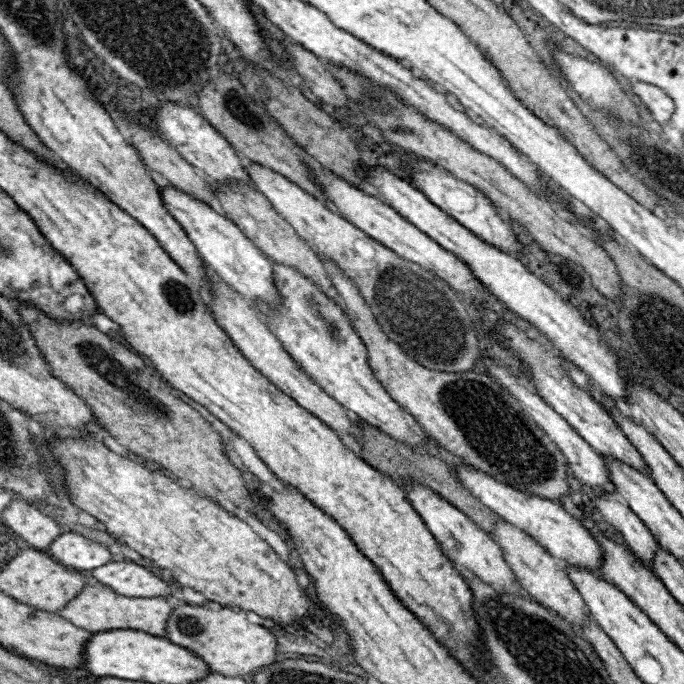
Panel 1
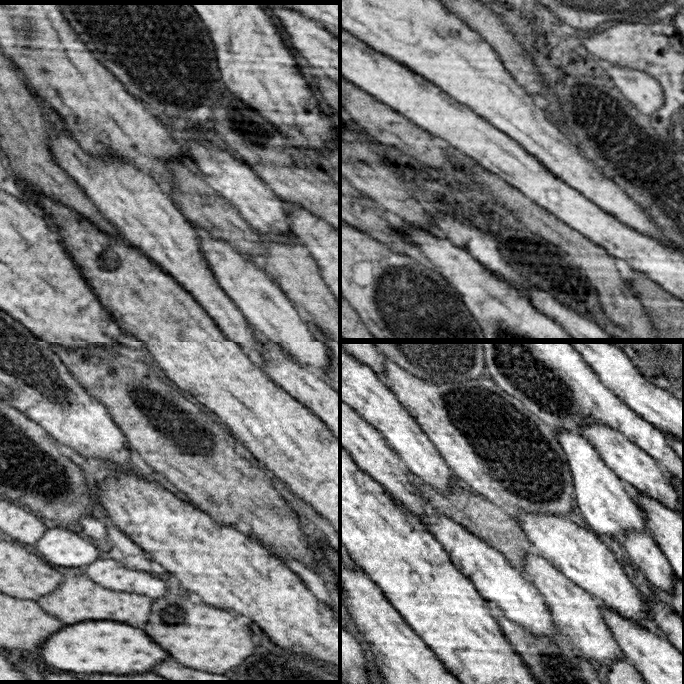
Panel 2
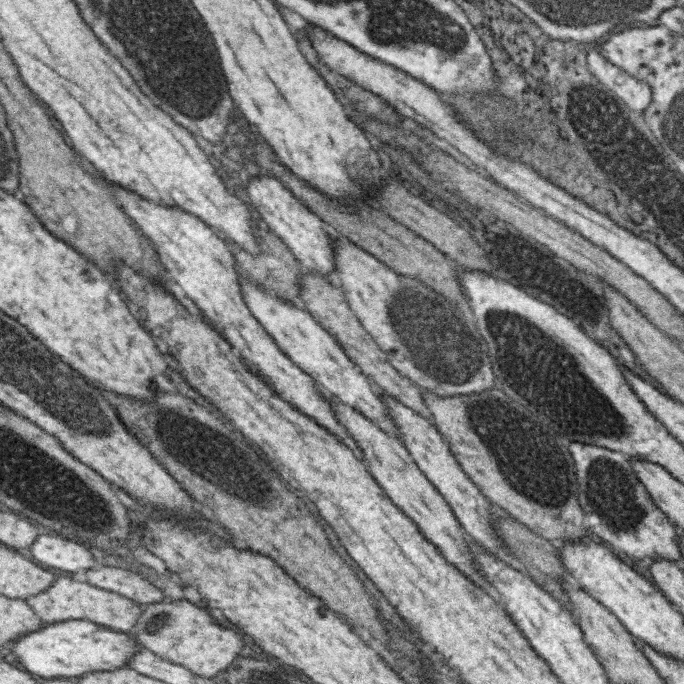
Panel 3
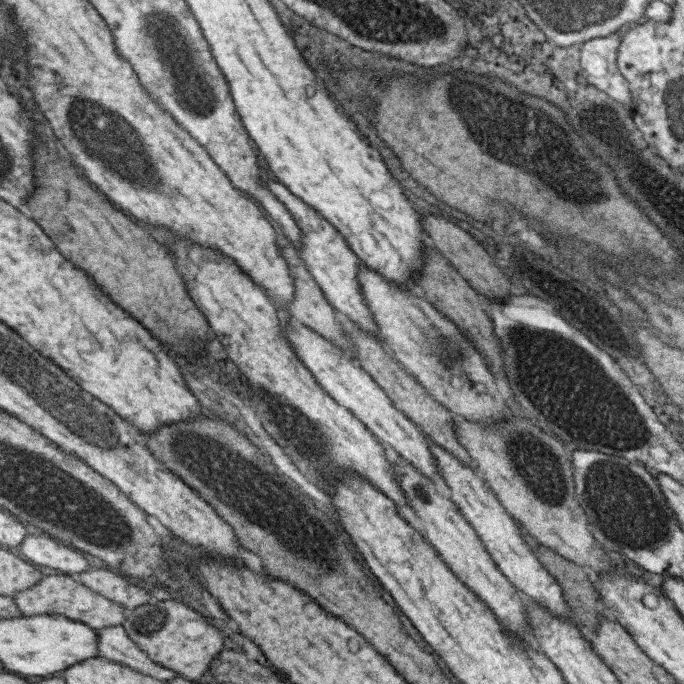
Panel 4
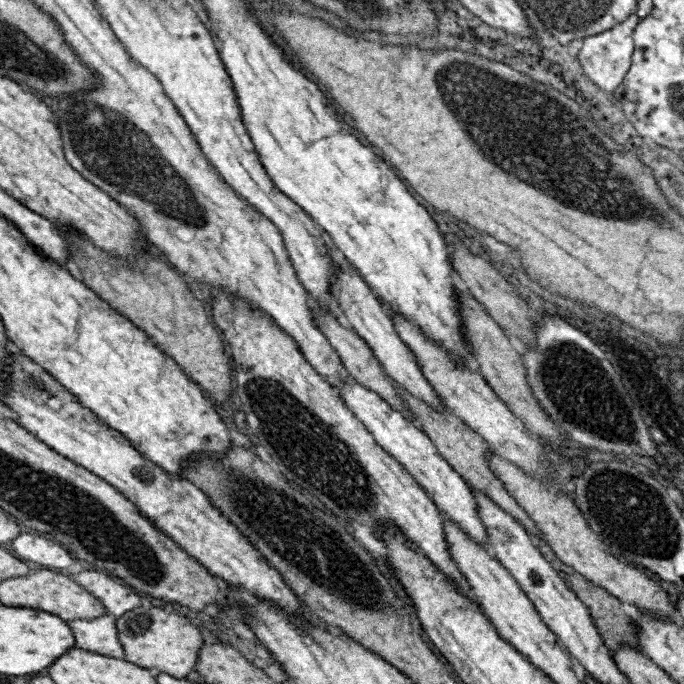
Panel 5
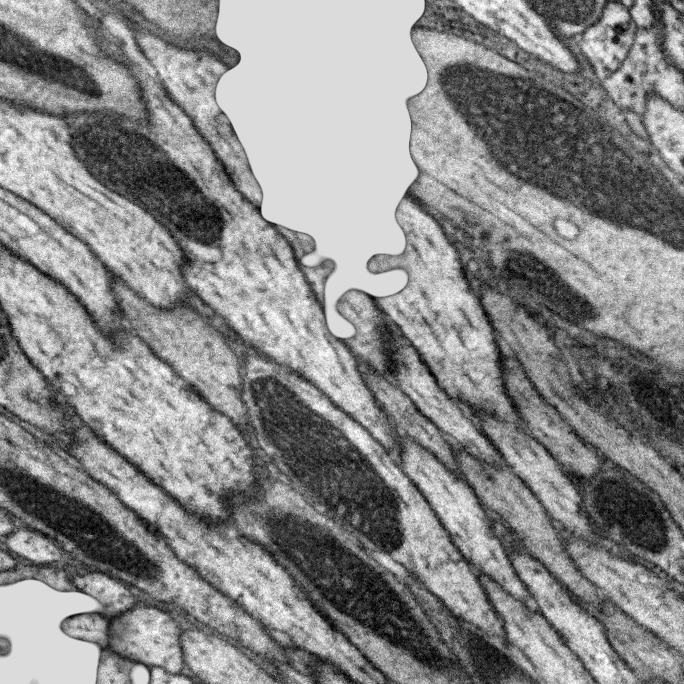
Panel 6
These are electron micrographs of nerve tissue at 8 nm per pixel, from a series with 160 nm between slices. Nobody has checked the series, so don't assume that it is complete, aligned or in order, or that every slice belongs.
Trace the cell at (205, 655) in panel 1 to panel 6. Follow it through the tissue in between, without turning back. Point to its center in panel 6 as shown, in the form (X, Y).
(148, 636)

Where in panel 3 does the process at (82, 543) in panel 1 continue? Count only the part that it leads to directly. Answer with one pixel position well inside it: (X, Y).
(50, 551)

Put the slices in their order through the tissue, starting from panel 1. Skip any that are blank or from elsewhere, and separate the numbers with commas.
1, 2, 3, 4, 5, 6

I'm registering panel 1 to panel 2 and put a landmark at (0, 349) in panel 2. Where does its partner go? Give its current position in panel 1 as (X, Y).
(4, 354)

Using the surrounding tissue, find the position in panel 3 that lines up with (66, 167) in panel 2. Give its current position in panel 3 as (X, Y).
(71, 163)

